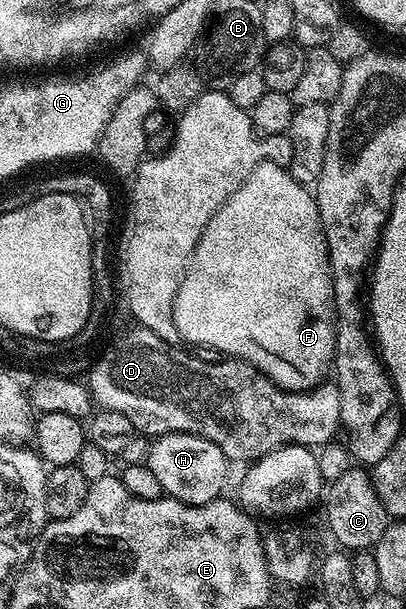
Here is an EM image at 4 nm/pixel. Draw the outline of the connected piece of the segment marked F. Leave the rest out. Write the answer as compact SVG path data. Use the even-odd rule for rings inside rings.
M270 161L259 163L253 169L253 173L249 173L249 177L241 185L241 189L237 189L237 193L233 193L225 201L225 205L221 205L221 209L217 209L217 213L209 221L209 225L205 225L195 246L195 251L191 254L191 265L187 269L187 276L183 278L175 294L173 321L177 325L177 333L184 344L196 343L199 347L220 351L218 353L220 356L250 363L262 375L271 379L282 391L306 393L315 390L328 378L335 357L335 294L331 284L331 262L327 256L327 242L321 225L319 207L315 203L315 196L304 184L298 183L291 176L291 172L286 166Z

